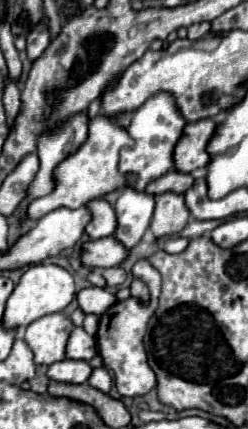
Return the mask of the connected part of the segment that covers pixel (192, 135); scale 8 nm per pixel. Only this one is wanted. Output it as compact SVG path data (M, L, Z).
M211 118L189 124L185 128L185 138L177 142L177 150L175 150L177 166L175 168L181 172L193 172L197 168L205 168L211 162L207 144L215 136L215 130L217 130L217 122Z

